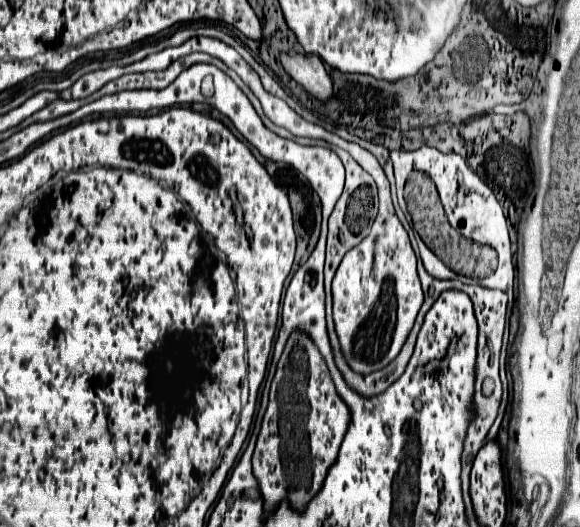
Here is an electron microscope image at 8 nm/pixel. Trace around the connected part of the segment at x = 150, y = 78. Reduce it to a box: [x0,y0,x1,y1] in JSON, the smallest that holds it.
[86,53,238,103]

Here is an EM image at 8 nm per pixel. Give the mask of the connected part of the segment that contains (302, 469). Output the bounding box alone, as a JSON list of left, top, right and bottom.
[252,333,350,509]

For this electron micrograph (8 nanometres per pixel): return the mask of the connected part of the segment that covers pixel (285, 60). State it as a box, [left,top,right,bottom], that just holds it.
[280,53,332,103]

